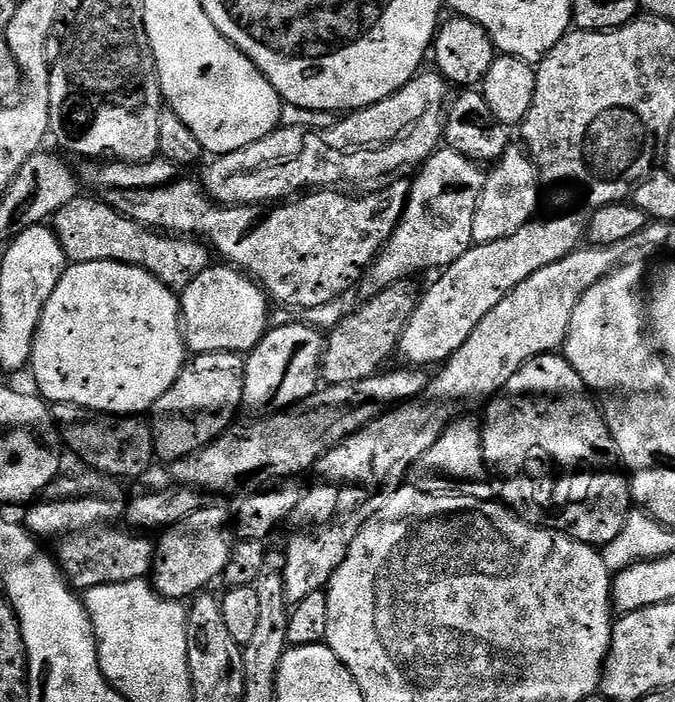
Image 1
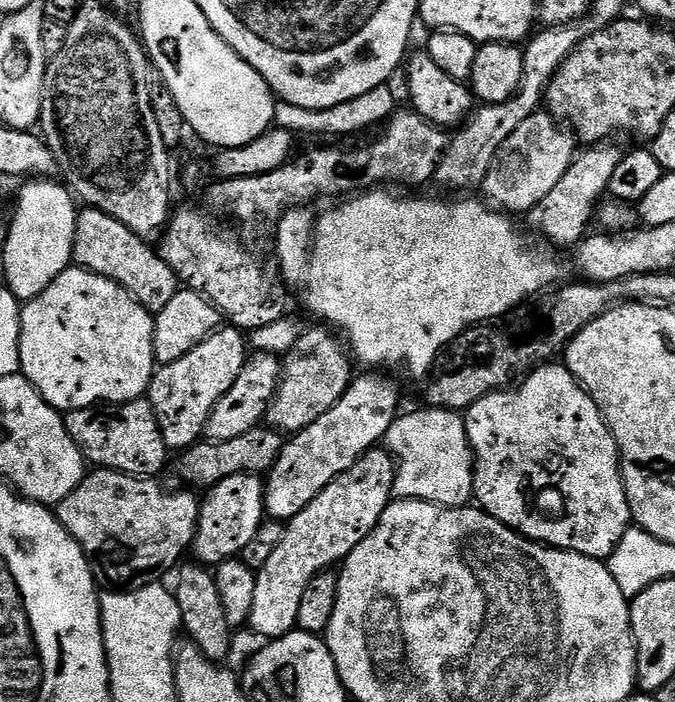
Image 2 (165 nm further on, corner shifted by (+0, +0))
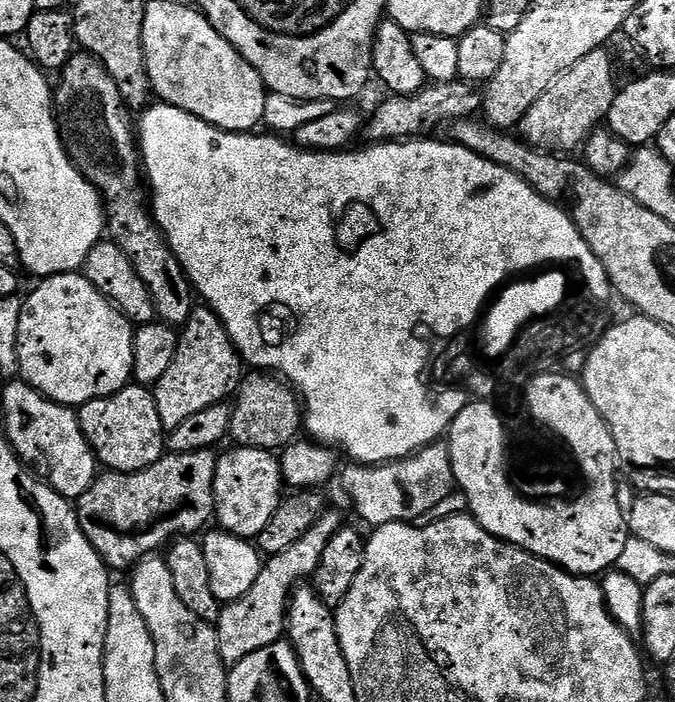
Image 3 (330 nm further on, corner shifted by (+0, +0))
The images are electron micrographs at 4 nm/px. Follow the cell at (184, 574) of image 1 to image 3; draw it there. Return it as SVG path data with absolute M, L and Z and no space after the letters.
M232 446L225 456L218 460L218 470L214 474L214 520L223 531L252 540L262 534L266 522L270 522L274 510L278 510L282 499L282 477L280 461L273 453L261 448Z

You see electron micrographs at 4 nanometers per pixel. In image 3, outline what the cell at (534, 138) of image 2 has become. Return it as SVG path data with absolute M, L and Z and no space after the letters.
M607 47L596 48L590 54L586 54L586 58L578 58L578 62L574 62L574 66L570 66L570 70L561 74L544 91L542 98L538 98L538 102L534 102L534 106L530 106L530 110L524 115L518 128L519 131L524 131L522 133L523 139L531 144L533 148L537 150L555 150L560 154L571 153L571 148L579 149L587 140L588 135L607 117L618 91L616 68L612 65L612 56L608 51Z

